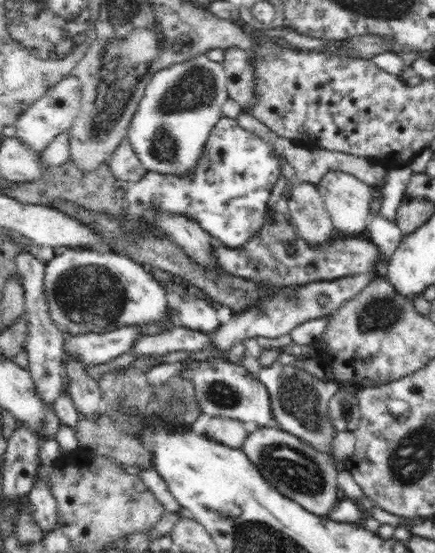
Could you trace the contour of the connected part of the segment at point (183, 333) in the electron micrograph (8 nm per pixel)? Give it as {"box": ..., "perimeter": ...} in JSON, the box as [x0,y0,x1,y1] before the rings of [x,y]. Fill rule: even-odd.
{"box":[130,326,211,356],"perimeter":[[[182,326],[168,328],[158,334],[150,336],[138,336],[130,352],[134,355],[142,356],[163,356],[168,352],[178,352],[178,350],[204,350],[210,348],[211,334],[197,330],[190,330]]]}

